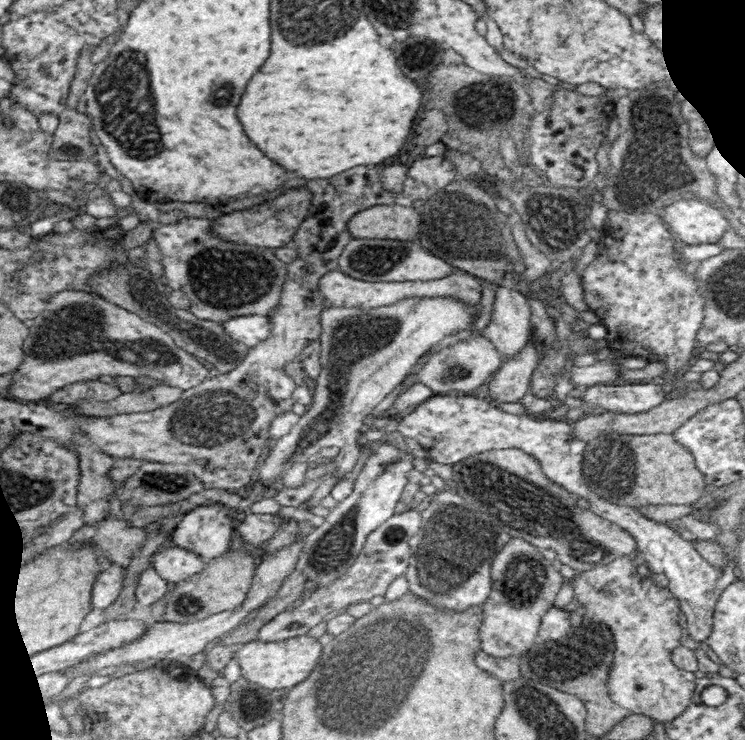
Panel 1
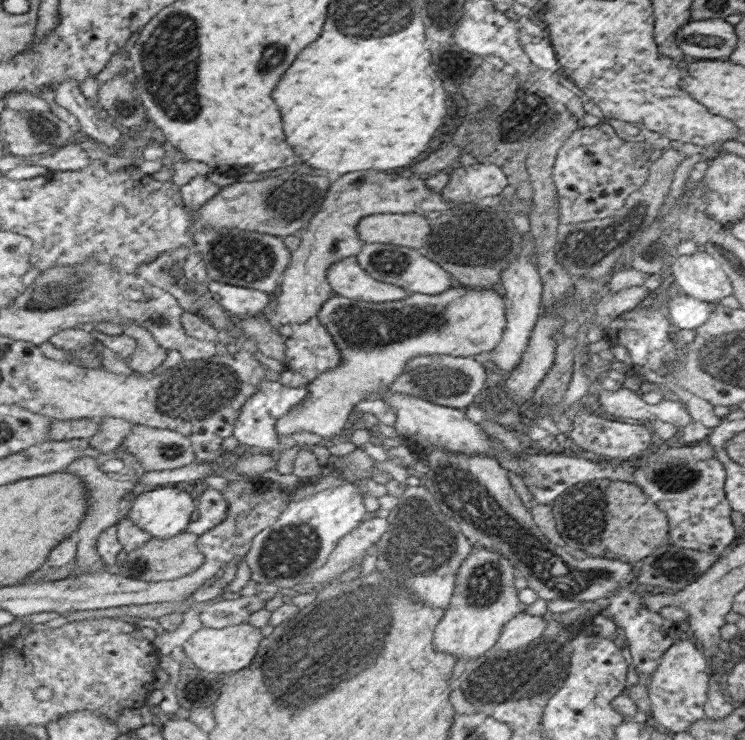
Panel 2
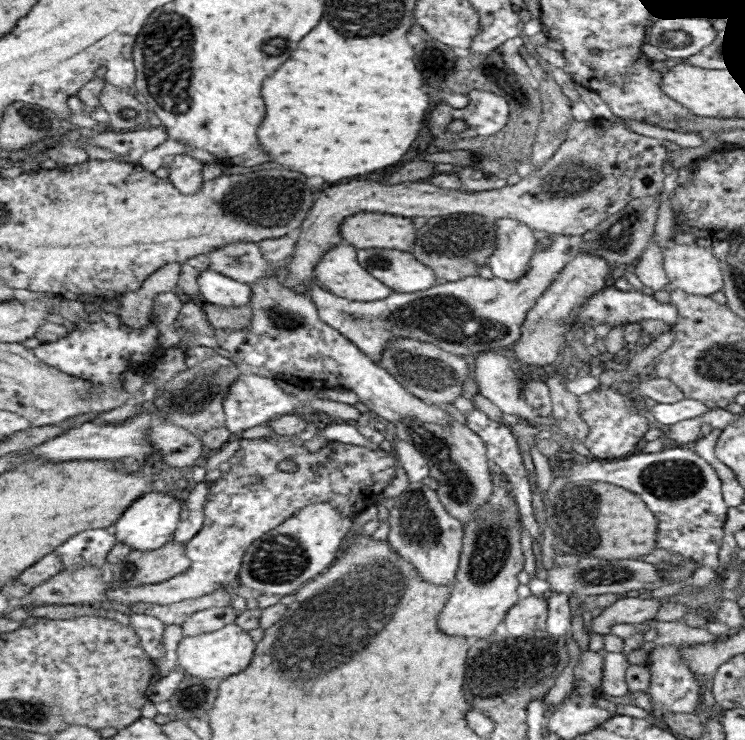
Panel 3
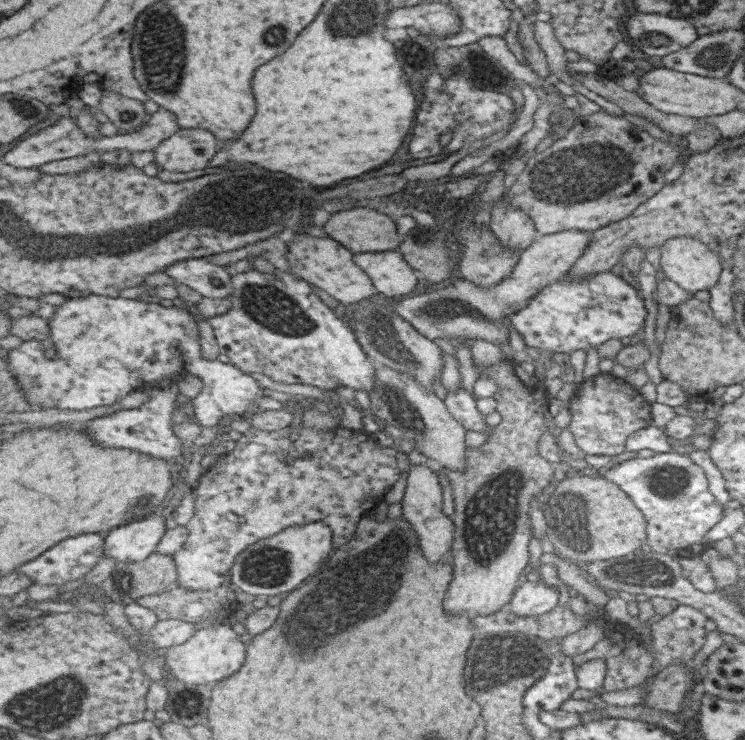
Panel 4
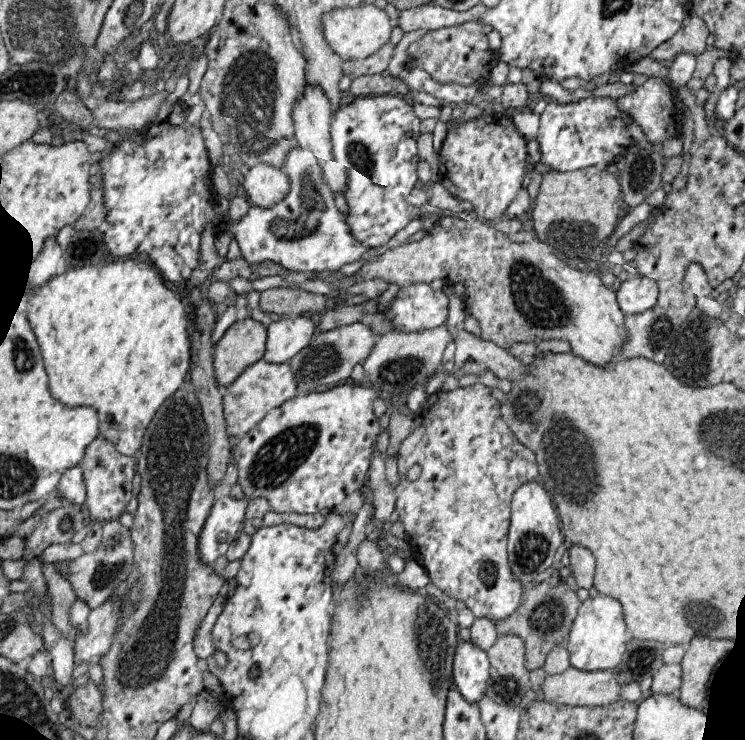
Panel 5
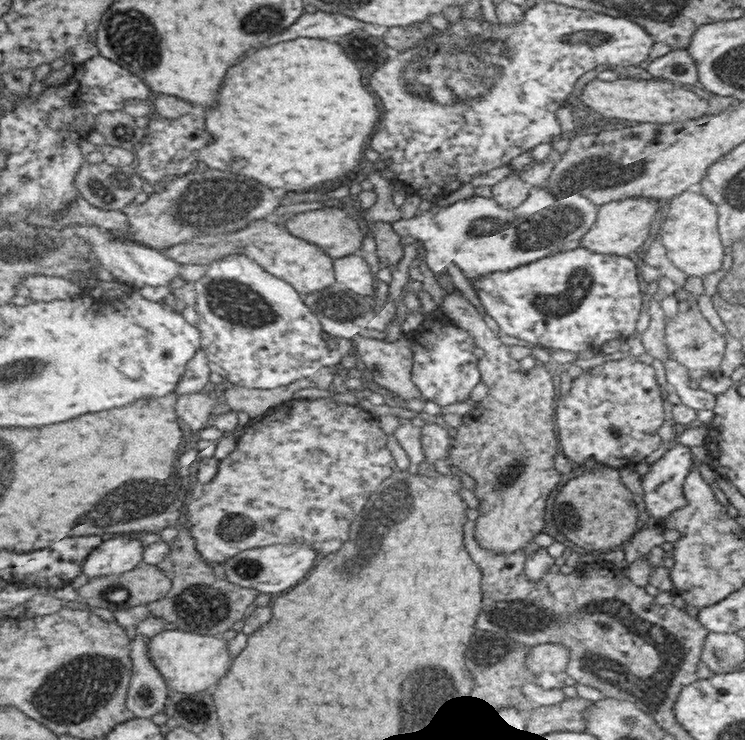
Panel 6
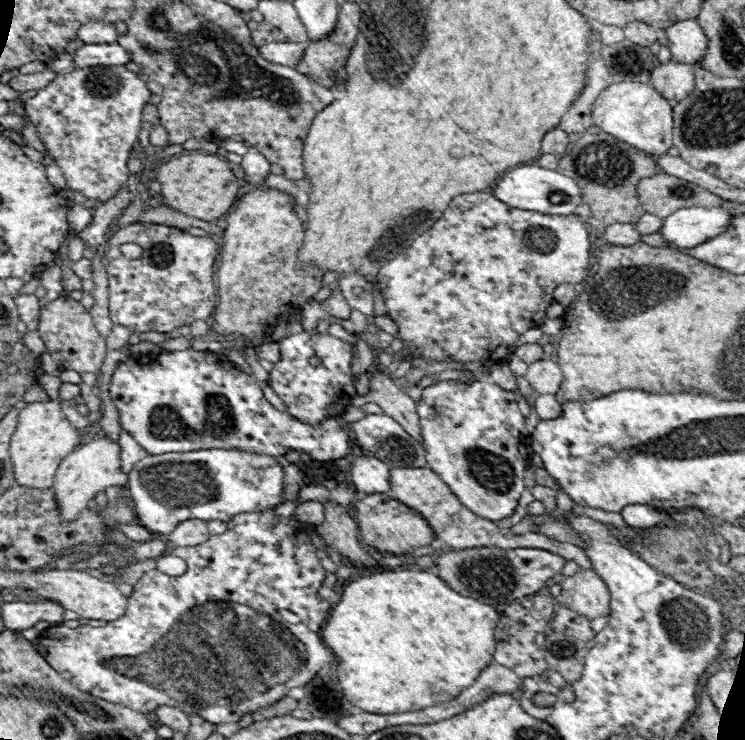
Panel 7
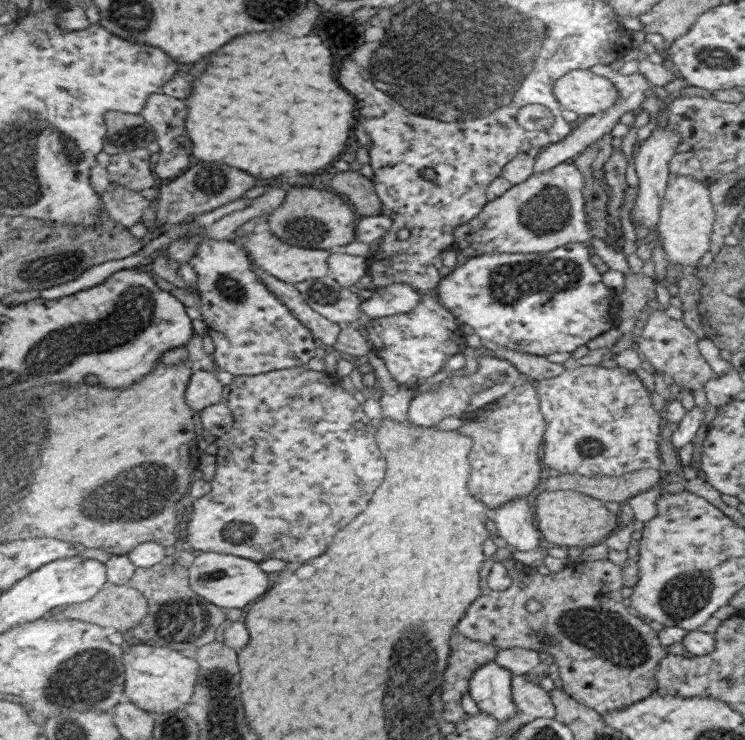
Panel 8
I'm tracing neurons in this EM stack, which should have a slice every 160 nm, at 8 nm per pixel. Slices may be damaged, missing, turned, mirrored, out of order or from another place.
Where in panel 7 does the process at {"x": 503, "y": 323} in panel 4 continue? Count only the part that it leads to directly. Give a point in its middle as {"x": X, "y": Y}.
{"x": 88, "y": 469}

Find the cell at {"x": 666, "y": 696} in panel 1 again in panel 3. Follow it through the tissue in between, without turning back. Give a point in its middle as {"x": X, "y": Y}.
{"x": 576, "y": 716}

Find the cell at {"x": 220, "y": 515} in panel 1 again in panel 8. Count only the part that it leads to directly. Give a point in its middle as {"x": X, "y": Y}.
{"x": 66, "y": 582}

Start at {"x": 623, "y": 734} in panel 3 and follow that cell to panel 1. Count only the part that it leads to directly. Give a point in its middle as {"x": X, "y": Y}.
{"x": 721, "y": 737}

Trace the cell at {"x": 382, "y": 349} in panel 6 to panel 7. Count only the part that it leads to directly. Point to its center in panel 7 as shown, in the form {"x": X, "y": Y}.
{"x": 382, "y": 391}

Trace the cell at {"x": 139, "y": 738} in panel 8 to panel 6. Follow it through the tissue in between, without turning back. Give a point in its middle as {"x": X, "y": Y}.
{"x": 149, "y": 692}

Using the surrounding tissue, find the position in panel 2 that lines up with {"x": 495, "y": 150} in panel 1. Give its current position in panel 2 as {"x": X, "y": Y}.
{"x": 531, "y": 174}

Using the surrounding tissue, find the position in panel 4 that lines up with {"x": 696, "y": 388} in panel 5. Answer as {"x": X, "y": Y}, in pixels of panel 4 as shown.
{"x": 461, "y": 674}

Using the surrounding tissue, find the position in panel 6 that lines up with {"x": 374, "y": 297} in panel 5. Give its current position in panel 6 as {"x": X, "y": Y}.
{"x": 452, "y": 334}

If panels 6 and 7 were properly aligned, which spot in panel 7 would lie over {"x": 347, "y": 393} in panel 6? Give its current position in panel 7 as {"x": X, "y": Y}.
{"x": 412, "y": 348}

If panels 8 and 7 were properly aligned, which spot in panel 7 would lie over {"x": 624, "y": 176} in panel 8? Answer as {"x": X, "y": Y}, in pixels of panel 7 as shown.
{"x": 88, "y": 512}

